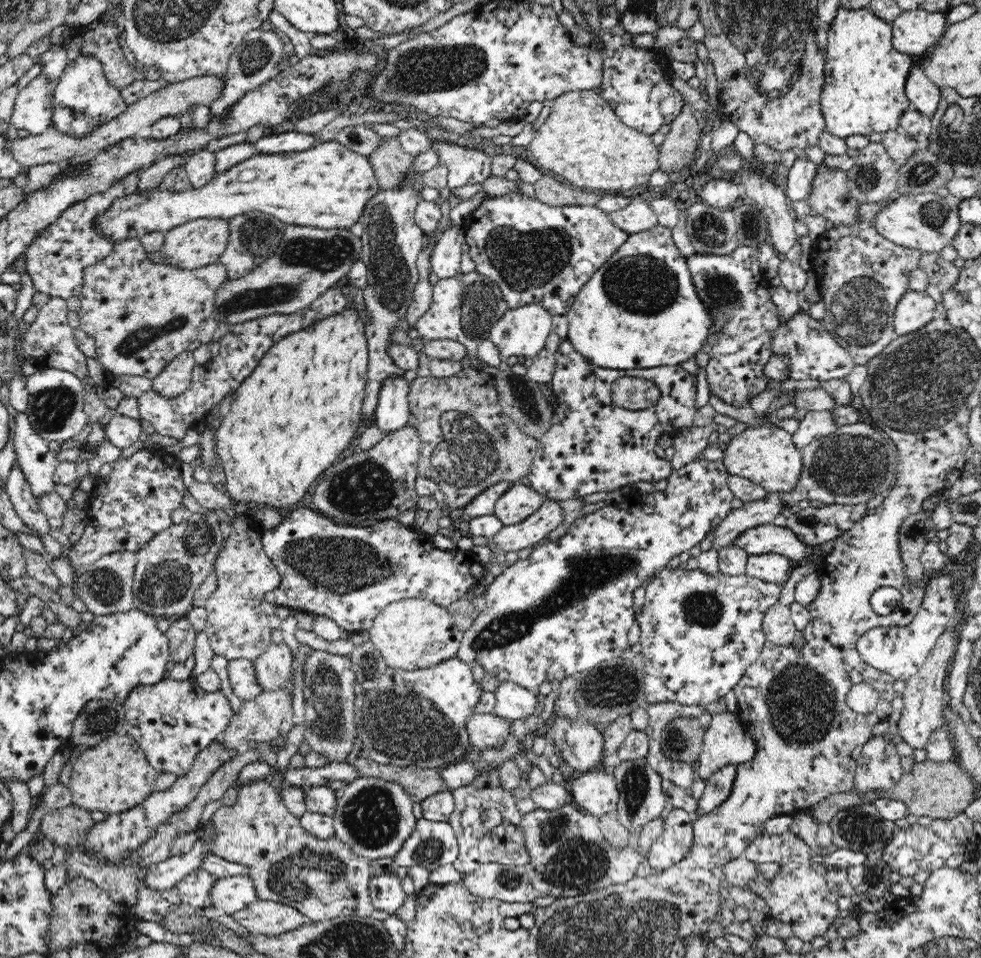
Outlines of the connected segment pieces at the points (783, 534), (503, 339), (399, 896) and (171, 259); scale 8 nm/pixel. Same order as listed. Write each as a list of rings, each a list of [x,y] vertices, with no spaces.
[[[763,523],[744,530],[738,538],[734,538],[732,545],[736,545],[748,555],[780,554],[795,565],[806,564],[812,555],[818,558],[818,564],[822,563],[824,558],[818,551],[815,552],[815,548],[800,542],[790,528],[774,523]]]
[[[526,305],[520,308],[508,308],[500,320],[496,320],[490,328],[488,338],[500,351],[503,361],[511,356],[521,360],[530,360],[545,347],[546,339],[552,332],[552,315],[540,305]]]
[[[381,873],[371,877],[369,895],[376,910],[384,910],[389,915],[395,913],[406,898],[402,881],[396,873]]]
[[[200,218],[168,231],[165,233],[165,241],[161,248],[164,262],[183,270],[194,270],[218,263],[228,244],[230,234],[228,221],[222,218]]]

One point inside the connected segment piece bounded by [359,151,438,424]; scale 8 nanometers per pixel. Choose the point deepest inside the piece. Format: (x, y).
(392, 240)

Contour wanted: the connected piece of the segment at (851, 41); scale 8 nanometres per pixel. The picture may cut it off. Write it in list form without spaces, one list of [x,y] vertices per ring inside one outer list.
[[[838,4],[836,18],[828,27],[827,52],[824,58],[825,84],[820,94],[825,130],[842,139],[855,134],[869,138],[875,132],[899,130],[901,115],[912,108],[906,97],[905,83],[915,57],[898,52],[893,47],[891,23],[878,18],[866,6],[846,8]]]

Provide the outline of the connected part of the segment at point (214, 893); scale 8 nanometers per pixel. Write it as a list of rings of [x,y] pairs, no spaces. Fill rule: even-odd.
[[[249,875],[217,879],[211,890],[212,906],[232,911],[242,910],[257,899],[255,884]]]

